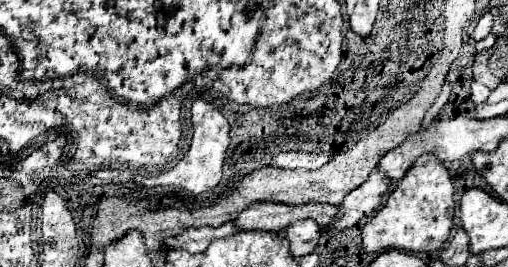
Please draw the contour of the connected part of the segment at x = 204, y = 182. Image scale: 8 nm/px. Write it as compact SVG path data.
M195 101L191 107L191 123L193 123L193 139L191 147L185 153L185 157L167 173L159 175L159 183L171 185L171 187L181 187L189 195L201 195L209 189L213 189L221 181L221 165L223 165L223 155L229 145L229 123L227 119L213 109L207 101Z

